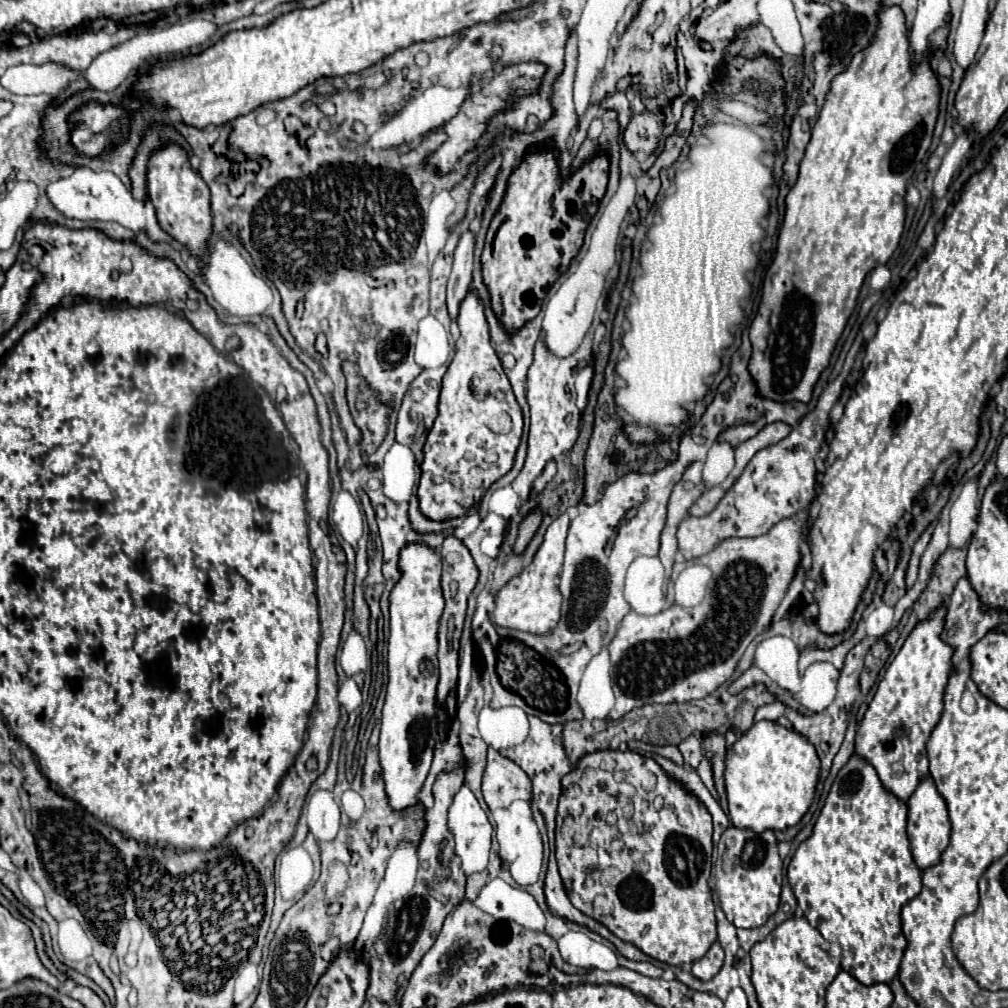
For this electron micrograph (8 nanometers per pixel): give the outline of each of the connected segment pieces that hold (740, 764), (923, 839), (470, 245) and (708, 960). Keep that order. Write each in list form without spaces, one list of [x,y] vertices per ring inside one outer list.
[[[760,721],[750,727],[748,733],[744,733],[728,751],[726,757],[726,793],[728,793],[728,813],[734,827],[746,827],[754,829],[756,833],[764,833],[766,829],[772,831],[784,831],[792,825],[798,825],[808,807],[812,805],[816,783],[820,773],[820,759],[816,755],[816,749],[796,731],[788,731],[780,727],[778,723]]]
[[[930,775],[920,781],[918,789],[908,801],[908,839],[910,839],[910,851],[920,871],[932,867],[932,863],[940,863],[940,855],[946,851],[950,843],[950,821],[948,821],[948,809],[938,793],[934,781]]]
[[[472,231],[464,233],[456,251],[454,251],[454,267],[448,279],[448,315],[456,323],[456,315],[460,311],[460,303],[464,295],[468,295],[468,287],[472,281],[472,253],[474,253],[474,235]]]
[[[714,943],[714,945],[708,949],[708,953],[706,953],[700,961],[696,961],[696,963],[692,965],[690,973],[692,973],[696,979],[700,979],[700,981],[708,981],[708,979],[712,979],[712,977],[720,971],[722,961],[724,961],[724,951],[722,951],[720,943]]]

